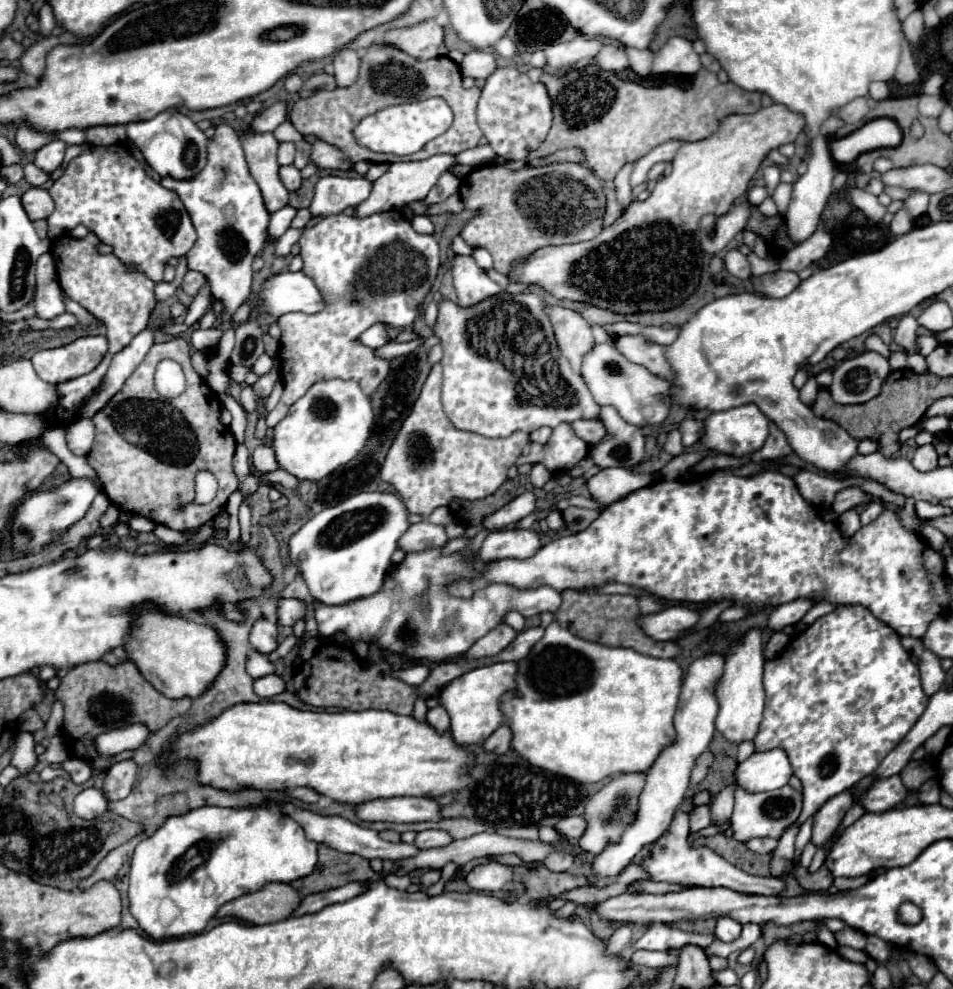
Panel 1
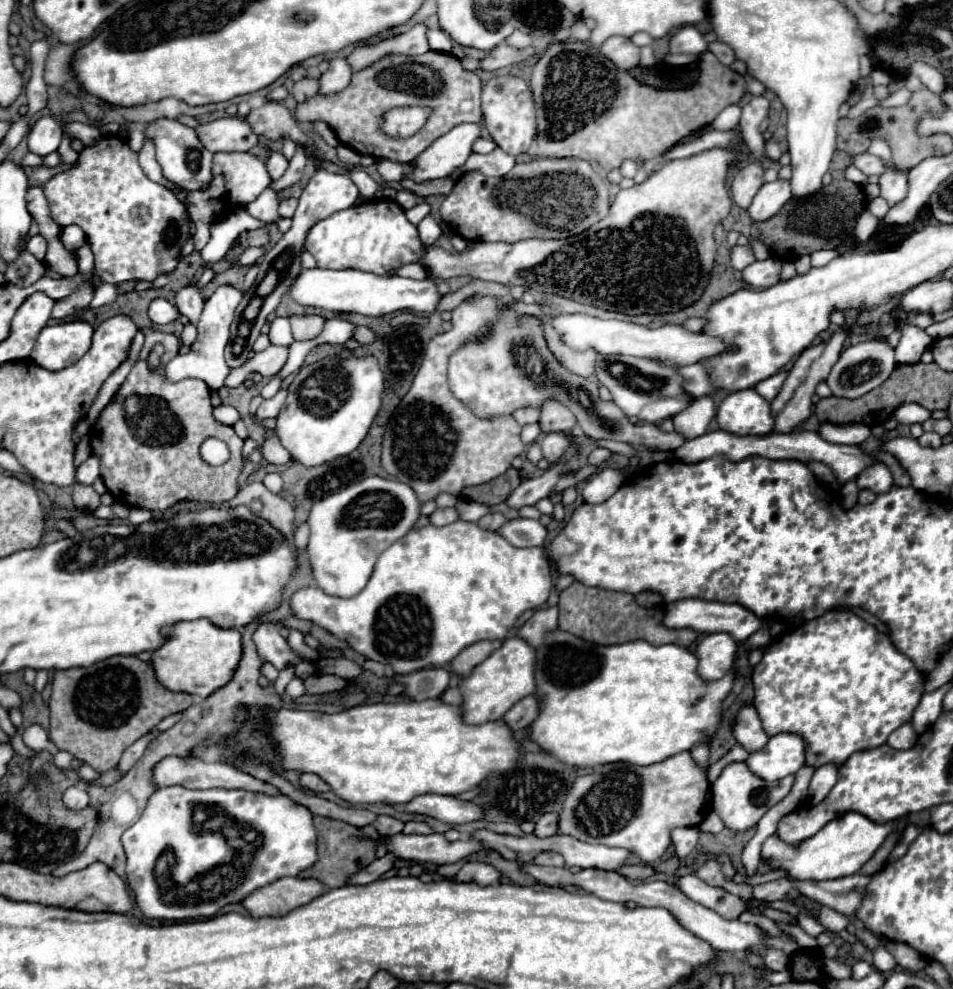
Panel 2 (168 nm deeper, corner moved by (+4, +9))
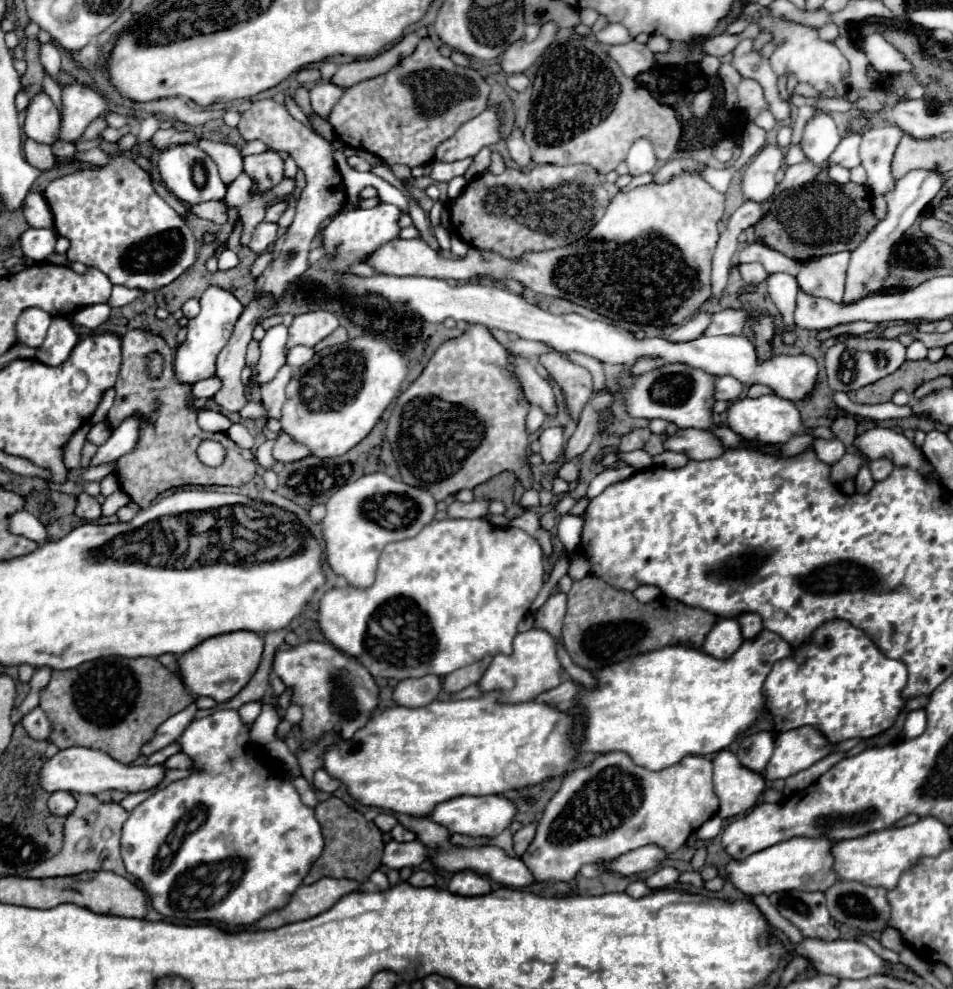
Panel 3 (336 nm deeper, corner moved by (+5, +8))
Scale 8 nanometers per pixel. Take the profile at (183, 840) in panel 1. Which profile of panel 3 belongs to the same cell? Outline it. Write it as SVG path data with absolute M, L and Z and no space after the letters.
M218 710L206 718L200 720L192 720L188 724L188 728L184 730L184 734L180 736L180 744L182 744L182 752L188 754L194 760L194 770L196 774L184 778L184 780L176 780L172 784L168 784L166 788L156 790L148 800L144 800L142 804L138 804L130 818L126 820L124 828L122 828L122 858L124 858L124 866L128 870L128 874L132 874L144 888L144 892L150 898L150 904L154 910L158 910L162 916L168 918L180 918L180 920L216 920L216 922L224 922L224 924L254 924L258 918L262 918L264 914L282 908L290 896L294 894L294 890L302 884L304 876L308 874L310 866L314 864L314 860L322 854L322 846L324 846L324 838L318 826L318 820L314 816L314 810L306 804L302 804L298 792L294 790L294 786L286 780L280 780L272 774L270 766L268 766L268 758L258 752L250 740L248 740L248 726L244 726L240 722L240 716L236 710Z

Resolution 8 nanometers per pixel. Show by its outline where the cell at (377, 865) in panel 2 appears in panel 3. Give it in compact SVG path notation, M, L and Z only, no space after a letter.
M418 840L412 842L388 842L384 848L382 864L390 870L402 870L402 868L416 868L426 860L426 846Z

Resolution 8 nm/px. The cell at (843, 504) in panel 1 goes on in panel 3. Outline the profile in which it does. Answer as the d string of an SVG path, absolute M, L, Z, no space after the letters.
M880 458L880 460L868 462L868 468L870 468L870 472L872 472L872 478L874 478L876 482L880 482L880 480L884 480L884 478L894 470L894 464L892 464L890 460Z

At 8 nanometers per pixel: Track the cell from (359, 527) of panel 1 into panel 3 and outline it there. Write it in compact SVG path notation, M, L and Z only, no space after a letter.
M382 472L366 474L352 484L341 486L326 502L326 516L322 520L322 540L324 540L324 554L326 564L332 568L334 574L342 576L350 586L368 588L374 582L374 572L378 564L378 556L386 544L412 538L416 536L426 524L432 522L436 514L436 502L432 494L420 490L416 486L408 486L402 480L394 480Z

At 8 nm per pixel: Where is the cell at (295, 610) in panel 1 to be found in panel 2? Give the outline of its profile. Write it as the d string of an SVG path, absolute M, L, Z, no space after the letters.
M455 521L443 527L427 525L411 529L395 541L381 553L367 587L359 595L345 599L327 595L319 587L309 587L291 597L291 607L299 619L313 621L365 659L391 665L395 673L413 673L431 665L449 665L473 643L485 639L503 641L527 609L537 609L547 601L549 591L551 573L543 547L513 547L495 531L481 529L471 521Z

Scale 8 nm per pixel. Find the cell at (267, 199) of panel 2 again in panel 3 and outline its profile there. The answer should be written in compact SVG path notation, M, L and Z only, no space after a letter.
M260 222L260 224L256 226L256 230L252 232L252 238L250 238L248 248L250 248L252 252L262 254L270 244L276 242L276 238L278 238L276 232L278 232L278 224L274 224L274 222Z

